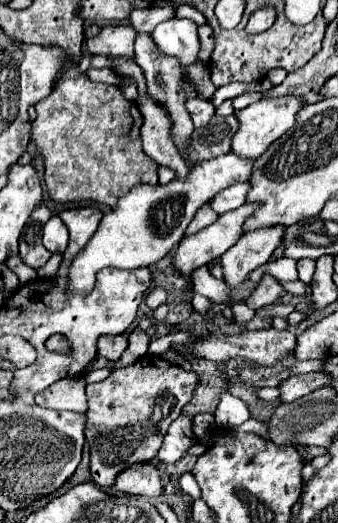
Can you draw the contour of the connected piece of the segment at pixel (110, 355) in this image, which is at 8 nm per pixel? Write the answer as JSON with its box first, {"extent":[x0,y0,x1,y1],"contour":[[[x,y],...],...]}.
{"extent":[98,336,126,360],"contour":[[[100,336],[98,338],[98,354],[108,360],[118,360],[126,348],[126,336]]]}

